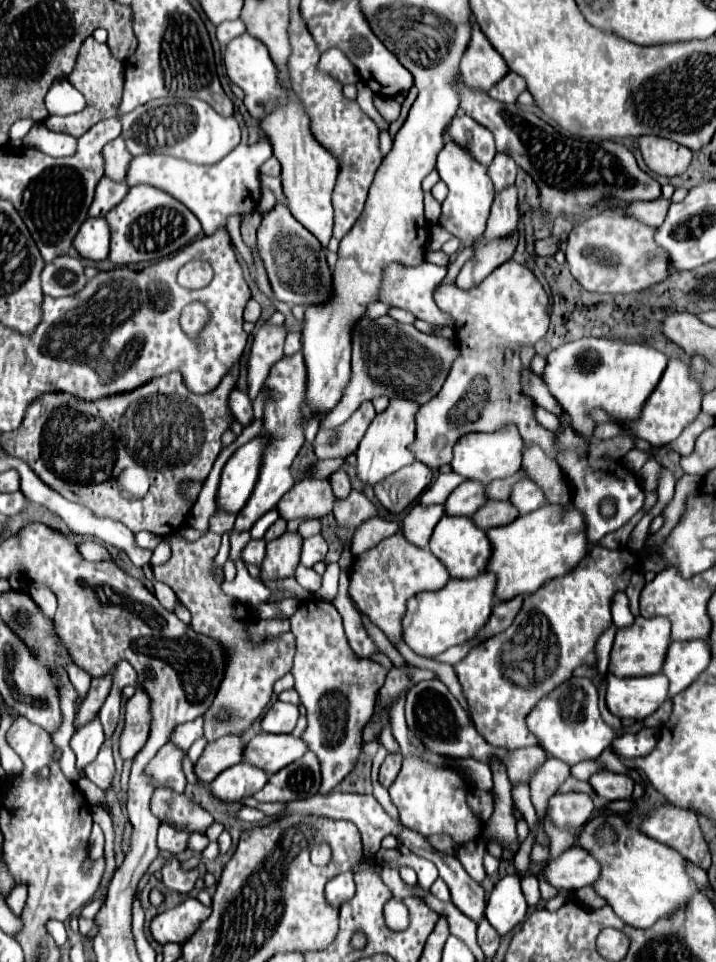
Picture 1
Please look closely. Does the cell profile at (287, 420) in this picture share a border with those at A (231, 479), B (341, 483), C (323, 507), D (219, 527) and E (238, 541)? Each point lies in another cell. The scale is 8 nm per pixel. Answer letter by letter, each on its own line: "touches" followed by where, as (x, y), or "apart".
A: touches (257, 478)
B: apart
C: touches (284, 494)
D: touches (234, 522)
E: touches (241, 531)

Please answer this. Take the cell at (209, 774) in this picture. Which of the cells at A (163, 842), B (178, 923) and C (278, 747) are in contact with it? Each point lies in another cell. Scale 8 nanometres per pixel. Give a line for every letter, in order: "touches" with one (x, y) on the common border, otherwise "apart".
A: apart
B: apart
C: touches (242, 749)

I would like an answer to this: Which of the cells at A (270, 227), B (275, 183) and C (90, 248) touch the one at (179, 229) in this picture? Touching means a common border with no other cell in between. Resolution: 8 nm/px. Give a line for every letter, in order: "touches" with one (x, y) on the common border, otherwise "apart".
A: apart
B: apart
C: touches (109, 236)

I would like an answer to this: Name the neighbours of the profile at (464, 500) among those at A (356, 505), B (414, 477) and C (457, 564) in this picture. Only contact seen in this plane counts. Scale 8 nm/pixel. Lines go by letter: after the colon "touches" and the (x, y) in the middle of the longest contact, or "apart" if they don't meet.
A: apart
B: apart
C: touches (457, 516)

